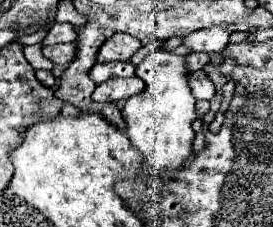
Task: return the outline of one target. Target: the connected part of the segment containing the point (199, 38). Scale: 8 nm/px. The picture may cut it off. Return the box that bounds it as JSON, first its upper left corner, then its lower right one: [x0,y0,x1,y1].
[183,27,229,53]

